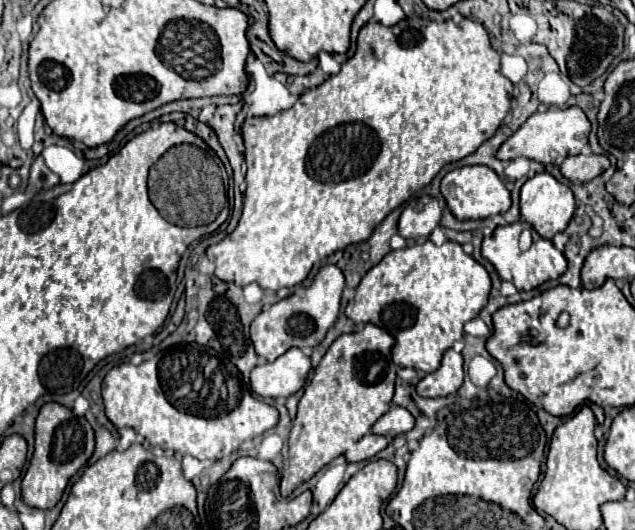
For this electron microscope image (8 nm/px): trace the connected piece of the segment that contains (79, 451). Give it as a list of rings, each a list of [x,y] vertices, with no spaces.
[[[45,403],[39,409],[35,421],[35,451],[29,461],[27,473],[21,483],[21,497],[29,507],[35,509],[53,509],[61,499],[69,479],[87,463],[93,455],[95,439],[93,429],[85,417],[75,417],[71,409],[59,403]]]

